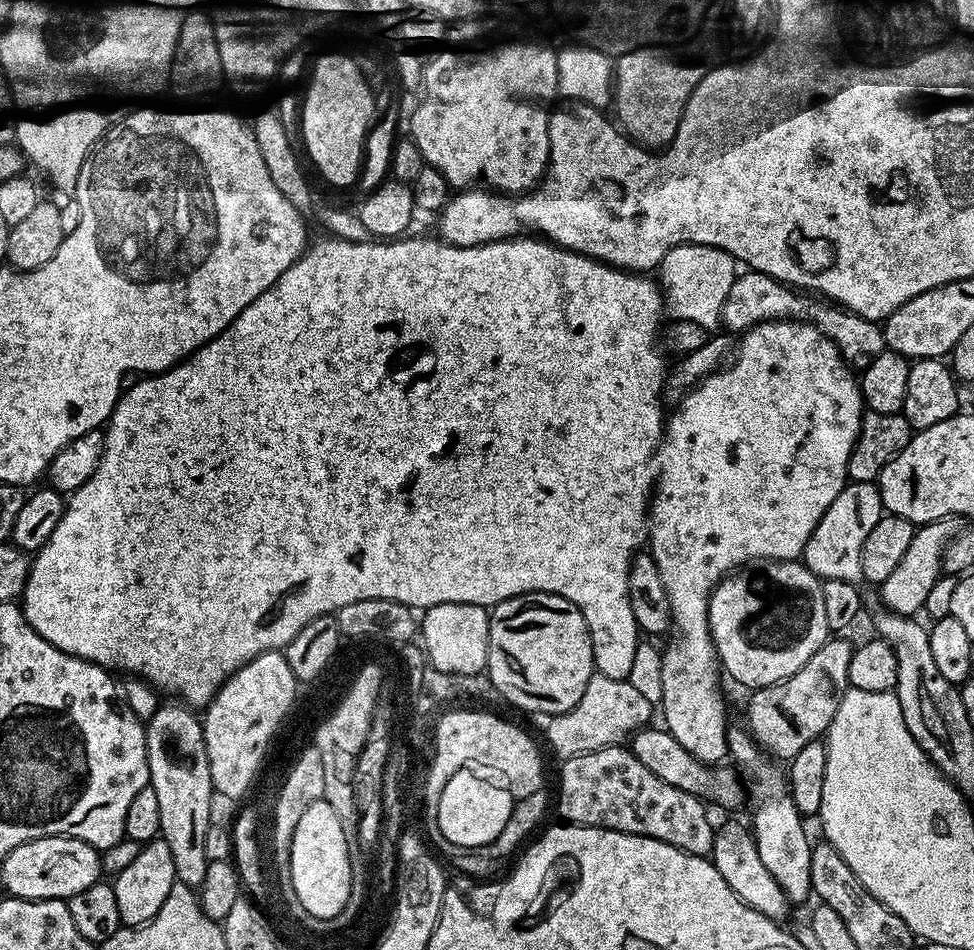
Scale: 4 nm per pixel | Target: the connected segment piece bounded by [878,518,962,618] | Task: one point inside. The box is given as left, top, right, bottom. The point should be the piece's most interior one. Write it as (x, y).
(905, 592)

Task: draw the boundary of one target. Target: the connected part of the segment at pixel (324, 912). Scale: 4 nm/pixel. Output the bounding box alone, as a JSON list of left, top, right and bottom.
[290,799,351,919]

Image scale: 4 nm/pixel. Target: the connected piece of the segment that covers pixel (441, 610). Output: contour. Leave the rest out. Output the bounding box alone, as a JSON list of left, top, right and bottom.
[418,604,489,675]

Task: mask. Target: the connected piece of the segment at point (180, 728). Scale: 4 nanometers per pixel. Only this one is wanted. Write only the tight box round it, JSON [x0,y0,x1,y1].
[144,703,214,890]

